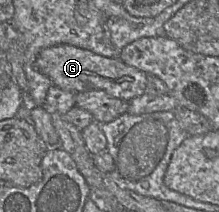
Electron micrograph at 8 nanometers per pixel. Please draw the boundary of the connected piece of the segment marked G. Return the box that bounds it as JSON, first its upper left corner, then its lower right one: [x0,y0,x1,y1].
[35,44,147,102]

